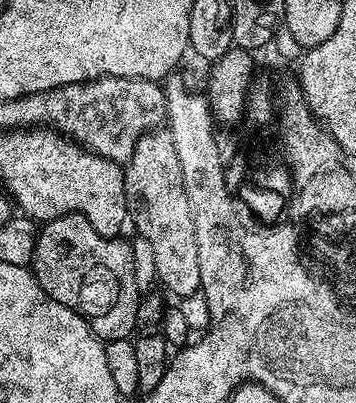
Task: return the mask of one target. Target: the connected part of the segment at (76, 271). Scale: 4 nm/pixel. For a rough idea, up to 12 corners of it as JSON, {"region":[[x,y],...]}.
{"region":[[42,222],[29,266],[104,343],[136,332],[131,241]]}

